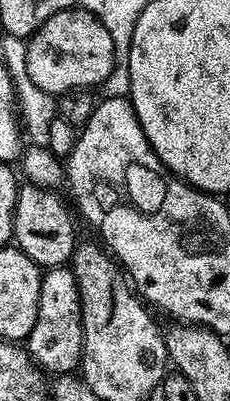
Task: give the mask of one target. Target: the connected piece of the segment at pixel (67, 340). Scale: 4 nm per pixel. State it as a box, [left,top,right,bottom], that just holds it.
[27,265,84,375]

